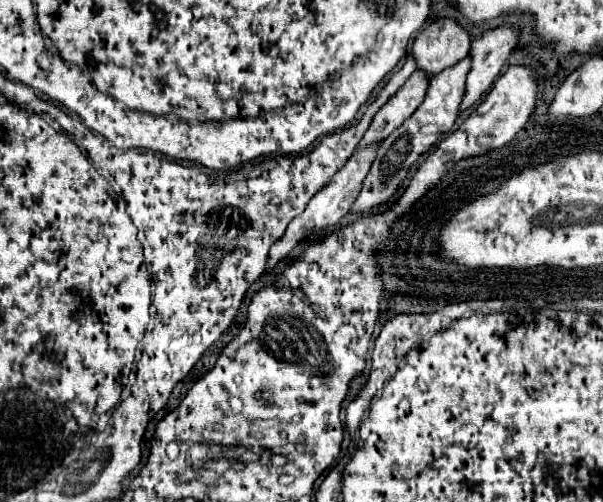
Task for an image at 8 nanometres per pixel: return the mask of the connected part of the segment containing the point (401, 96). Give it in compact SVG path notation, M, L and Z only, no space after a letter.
M413 72L413 76L403 84L403 88L389 98L389 102L375 114L369 130L365 132L363 144L377 144L385 140L395 128L399 128L423 102L429 88L429 76L425 72Z

